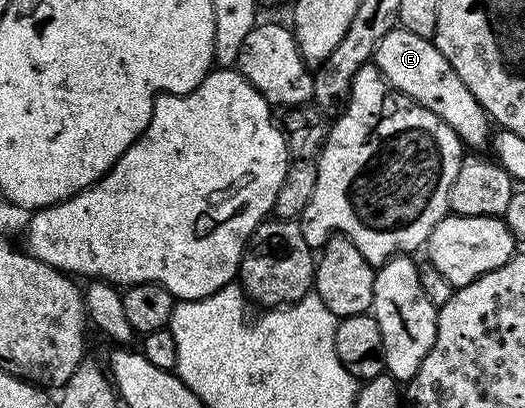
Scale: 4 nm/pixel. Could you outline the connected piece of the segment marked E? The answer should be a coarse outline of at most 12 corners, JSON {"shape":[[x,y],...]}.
{"shape":[[402,28],[373,64],[392,90],[429,108],[464,147],[491,119],[432,39]]}

